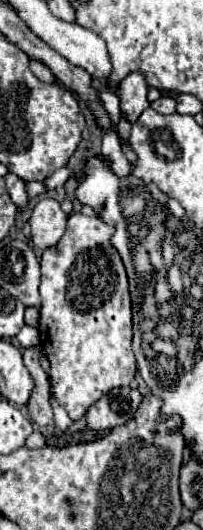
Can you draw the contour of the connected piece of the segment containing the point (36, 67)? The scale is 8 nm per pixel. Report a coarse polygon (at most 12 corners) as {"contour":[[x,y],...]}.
{"contour":[[31,59],[29,67],[41,81],[53,83],[53,73],[41,63]]}

